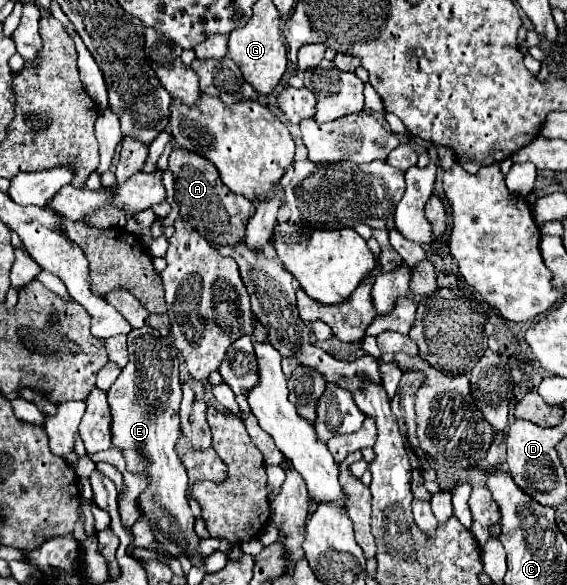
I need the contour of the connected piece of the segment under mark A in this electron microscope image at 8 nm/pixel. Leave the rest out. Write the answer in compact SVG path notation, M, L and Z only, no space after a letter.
M174 148L168 162L170 162L168 170L174 174L176 180L174 200L180 208L180 218L186 224L190 224L196 232L200 232L212 246L240 244L246 236L246 224L256 212L254 204L244 196L230 192L222 184L214 164L210 164L210 160L194 152L186 152L184 148Z

